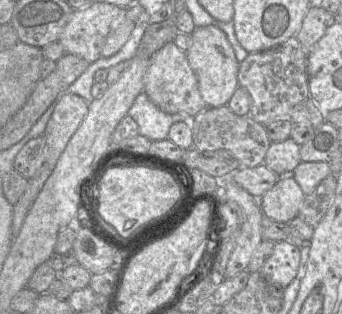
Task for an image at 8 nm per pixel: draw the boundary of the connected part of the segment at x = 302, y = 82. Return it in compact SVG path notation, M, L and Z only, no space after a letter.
M296 36L285 42L256 53L249 53L239 63L238 84L245 88L251 97L249 116L256 122L267 125L276 119L289 118L291 110L310 98L307 74L308 52Z

